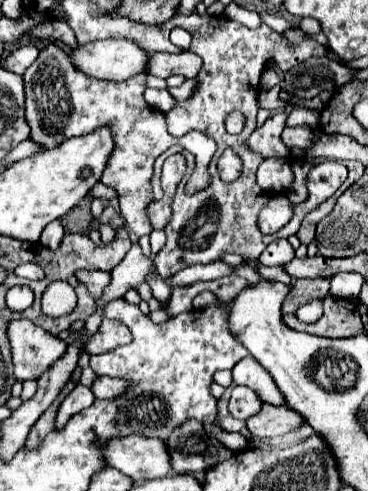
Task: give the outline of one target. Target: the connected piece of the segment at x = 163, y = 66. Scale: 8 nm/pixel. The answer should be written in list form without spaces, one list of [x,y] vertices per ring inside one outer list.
[[[183,51],[179,55],[151,53],[151,59],[153,59],[153,71],[149,71],[149,73],[157,75],[161,79],[167,79],[171,75],[195,77],[195,75],[199,75],[199,71],[203,67],[203,59],[189,51]]]

